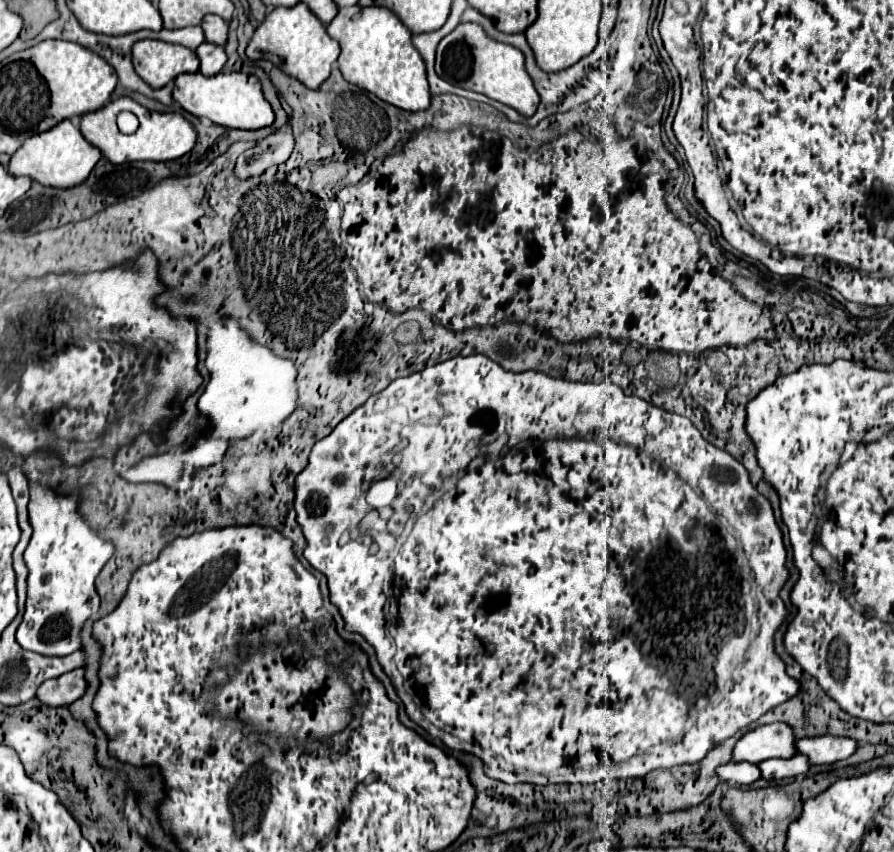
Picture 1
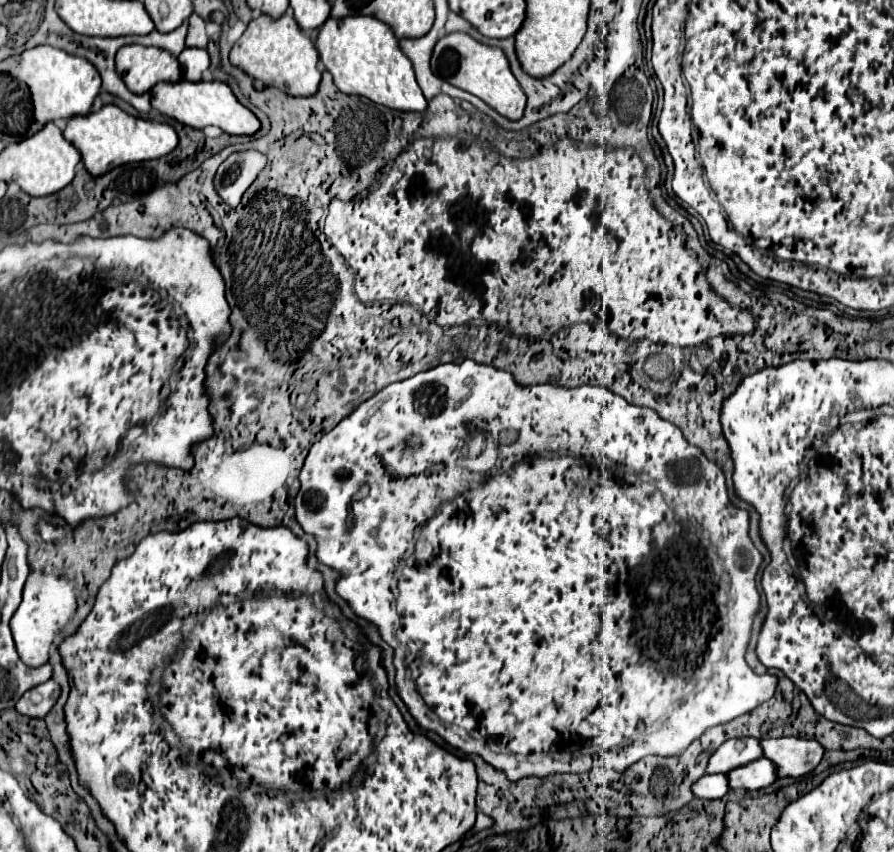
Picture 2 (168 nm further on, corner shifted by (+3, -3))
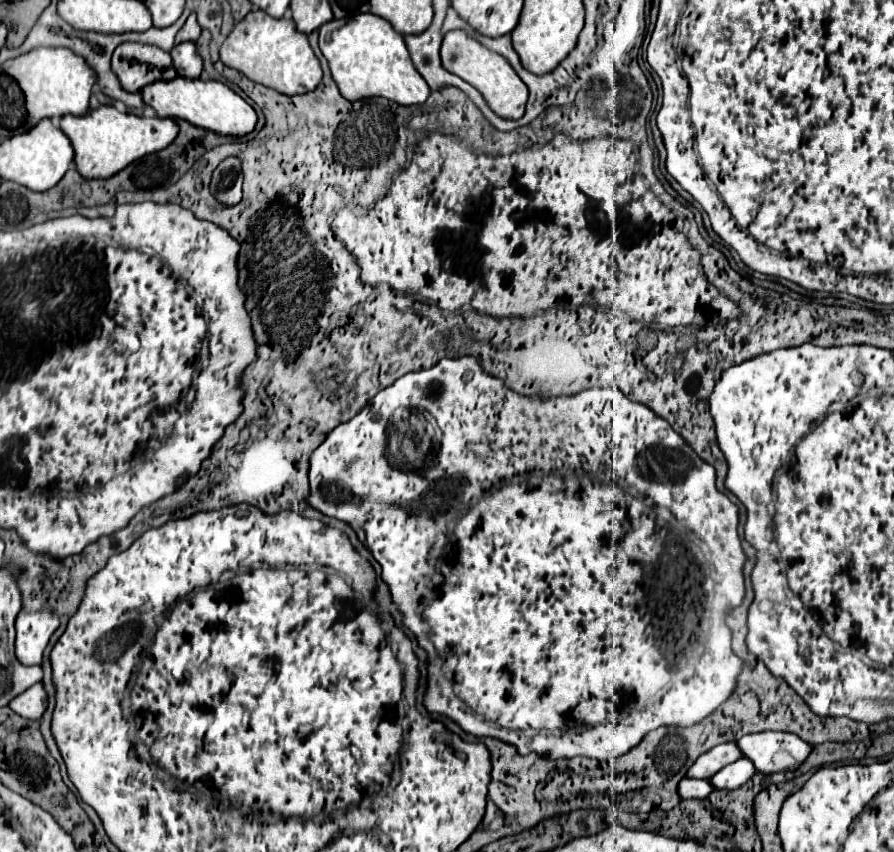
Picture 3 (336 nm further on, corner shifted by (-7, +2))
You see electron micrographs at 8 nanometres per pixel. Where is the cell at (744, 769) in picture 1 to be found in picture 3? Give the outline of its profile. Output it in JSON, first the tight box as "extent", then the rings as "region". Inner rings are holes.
{"extent":[677,778,713,800],"region":[[[683,778],[677,786],[677,794],[681,800],[687,798],[707,798],[713,792],[713,788],[707,784],[707,780],[691,780]]]}

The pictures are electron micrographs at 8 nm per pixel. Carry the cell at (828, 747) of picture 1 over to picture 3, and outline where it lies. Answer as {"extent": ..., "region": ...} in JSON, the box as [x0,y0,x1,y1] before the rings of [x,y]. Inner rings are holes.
{"extent":[737,732,811,774],"region":[[[757,732],[739,738],[737,742],[743,758],[751,760],[761,774],[795,770],[811,752],[811,746],[789,732]]]}

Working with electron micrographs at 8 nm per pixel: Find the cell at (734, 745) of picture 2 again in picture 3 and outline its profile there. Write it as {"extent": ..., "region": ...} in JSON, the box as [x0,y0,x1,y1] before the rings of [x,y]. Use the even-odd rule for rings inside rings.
{"extent":[687,742,739,778],"region":[[[727,742],[727,744],[719,744],[715,748],[711,748],[709,752],[701,754],[697,758],[697,762],[689,768],[687,778],[711,778],[715,772],[719,772],[723,766],[735,762],[739,758],[739,752],[735,748],[735,742]]]}

